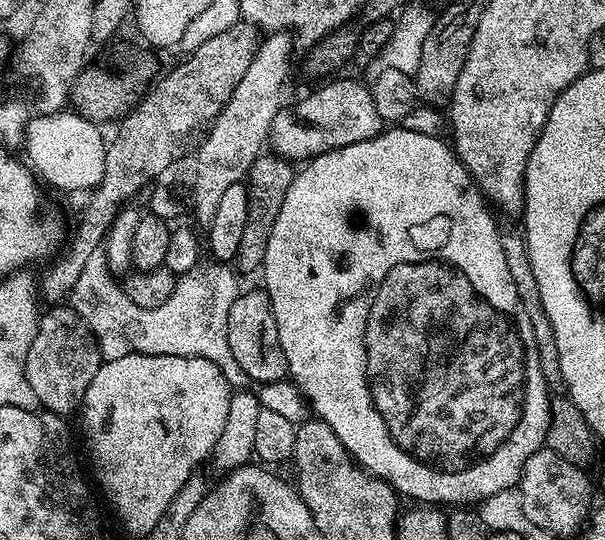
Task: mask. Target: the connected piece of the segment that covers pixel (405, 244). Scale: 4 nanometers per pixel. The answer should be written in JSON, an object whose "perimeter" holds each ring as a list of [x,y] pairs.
{"perimeter":[[[385,128],[375,137],[363,140],[362,143],[335,148],[333,151],[316,155],[306,161],[294,173],[291,188],[287,188],[287,196],[283,196],[283,208],[279,208],[279,217],[275,220],[275,228],[271,228],[271,240],[267,240],[267,256],[263,263],[263,275],[265,274],[263,289],[271,300],[271,308],[275,312],[275,324],[279,324],[279,344],[283,344],[283,356],[287,356],[288,377],[291,382],[293,378],[292,385],[304,394],[312,413],[314,410],[317,413],[314,415],[320,421],[326,422],[331,428],[331,432],[335,432],[335,436],[339,436],[346,452],[352,458],[356,458],[360,466],[364,466],[376,478],[385,479],[397,491],[398,495],[405,497],[406,494],[409,498],[418,498],[416,501],[421,504],[443,504],[441,502],[480,504],[485,498],[494,496],[497,492],[502,492],[503,489],[516,487],[521,481],[521,473],[525,471],[529,457],[546,445],[549,436],[551,391],[548,384],[543,380],[543,368],[540,367],[531,316],[527,316],[527,308],[523,308],[523,304],[519,300],[519,292],[515,288],[515,284],[511,280],[511,272],[507,268],[507,256],[501,243],[502,231],[497,230],[496,220],[489,215],[490,207],[487,205],[485,195],[477,189],[473,178],[467,172],[467,168],[457,159],[452,145],[448,141],[441,141],[442,139],[435,135],[409,132],[404,128]]]}

